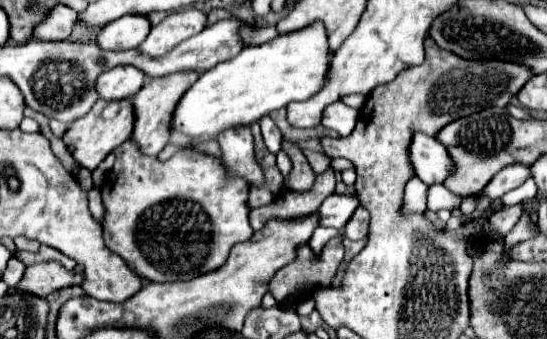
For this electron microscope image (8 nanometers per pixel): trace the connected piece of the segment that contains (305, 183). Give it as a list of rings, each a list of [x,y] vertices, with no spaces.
[[[284,141],[282,149],[290,155],[290,159],[292,159],[292,163],[294,163],[294,169],[292,169],[292,173],[284,179],[284,185],[290,187],[290,189],[294,189],[294,191],[312,189],[312,185],[314,185],[314,181],[316,181],[316,173],[312,171],[312,167],[310,167],[308,159],[304,157],[304,153],[302,153],[296,145],[292,145],[292,143],[288,143],[288,141]]]

